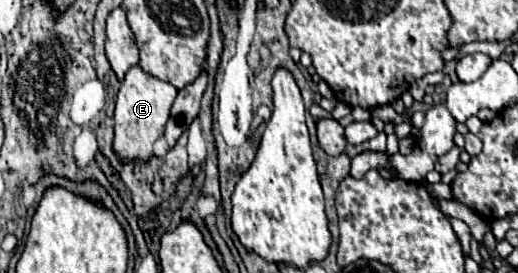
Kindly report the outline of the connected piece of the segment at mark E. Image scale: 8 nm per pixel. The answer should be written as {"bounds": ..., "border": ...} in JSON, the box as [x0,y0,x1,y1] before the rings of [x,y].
{"bounds":[113,65,177,163],"border":[[[139,65],[131,67],[125,75],[117,101],[115,101],[115,115],[113,115],[113,151],[121,163],[129,161],[149,161],[153,157],[153,143],[163,137],[165,123],[169,119],[171,105],[175,101],[177,89],[171,83],[155,79],[141,71]]]}

